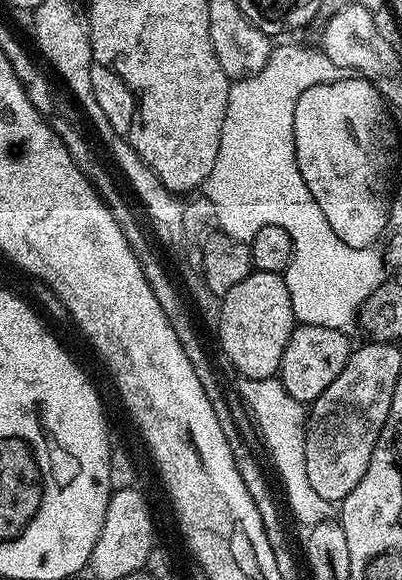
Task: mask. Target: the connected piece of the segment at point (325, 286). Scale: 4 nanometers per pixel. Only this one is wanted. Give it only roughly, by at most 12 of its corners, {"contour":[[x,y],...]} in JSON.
{"contour":[[287,42],[232,81],[205,196],[250,243],[285,228],[300,325],[345,332],[385,281],[297,168],[301,92],[344,77]]}

